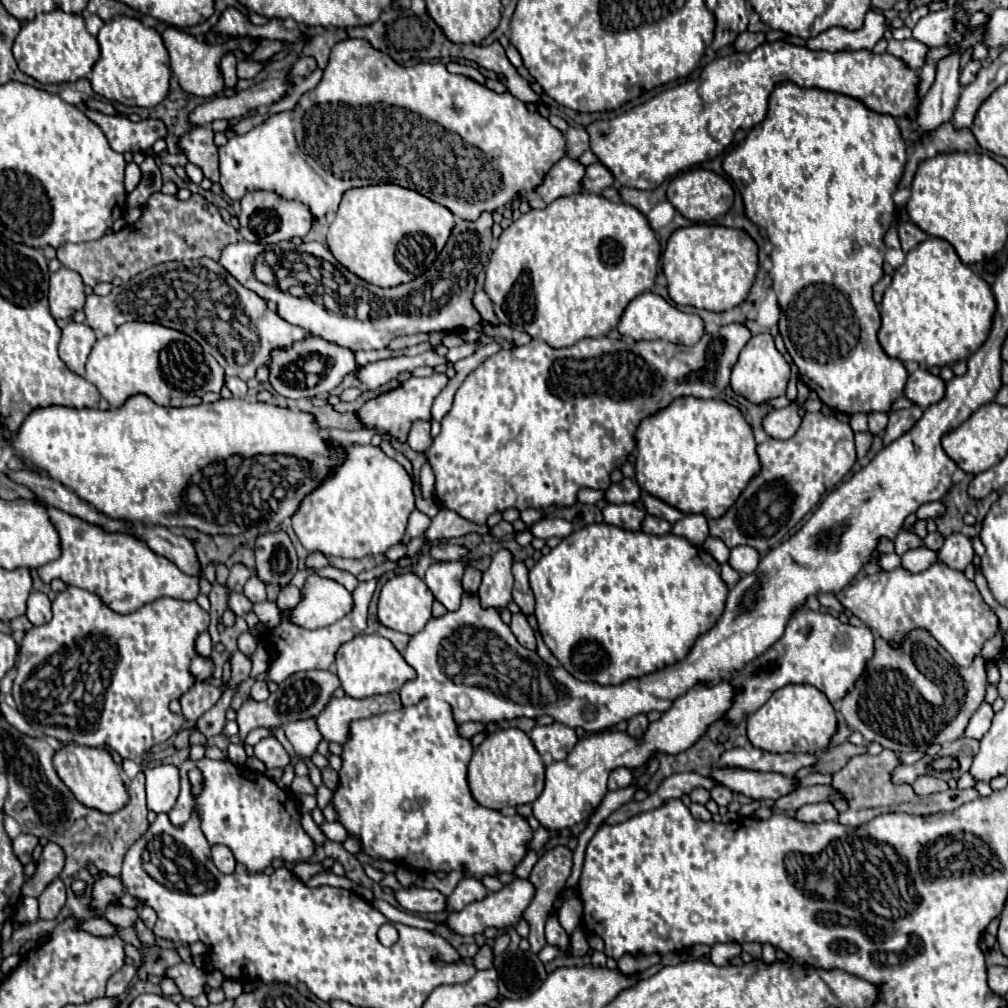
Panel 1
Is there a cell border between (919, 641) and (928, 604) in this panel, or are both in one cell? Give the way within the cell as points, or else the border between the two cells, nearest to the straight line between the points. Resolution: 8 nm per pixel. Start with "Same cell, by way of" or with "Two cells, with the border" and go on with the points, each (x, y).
Two cells, with the border (880, 636), (883, 640), (887, 641), (891, 648), (897, 649), (903, 645), (906, 637), (912, 631), (925, 629), (945, 648), (954, 661)

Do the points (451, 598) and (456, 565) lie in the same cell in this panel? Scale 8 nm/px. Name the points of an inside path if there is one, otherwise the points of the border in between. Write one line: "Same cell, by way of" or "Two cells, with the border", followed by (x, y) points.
Same cell, by way of (445, 582)

